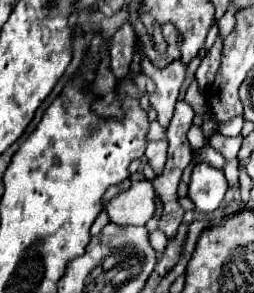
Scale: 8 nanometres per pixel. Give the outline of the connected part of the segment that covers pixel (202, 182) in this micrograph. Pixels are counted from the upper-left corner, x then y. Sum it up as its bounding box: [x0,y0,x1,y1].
[188,162,228,212]

